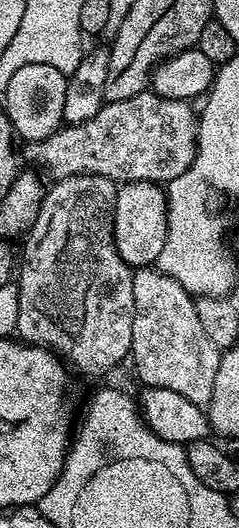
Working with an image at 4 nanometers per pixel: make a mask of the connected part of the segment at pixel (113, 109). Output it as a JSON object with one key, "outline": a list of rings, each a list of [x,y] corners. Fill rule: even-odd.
{"outline":[[[154,90],[138,92],[133,98],[104,103],[101,111],[92,120],[60,127],[58,132],[43,140],[28,143],[24,152],[22,149],[21,156],[31,163],[28,165],[42,170],[55,180],[64,180],[67,176],[107,176],[116,182],[144,180],[162,185],[185,174],[185,170],[189,170],[189,166],[195,161],[195,149],[201,144],[201,124],[197,119],[196,109],[194,112],[191,107],[188,101],[174,100],[159,95]]]}

